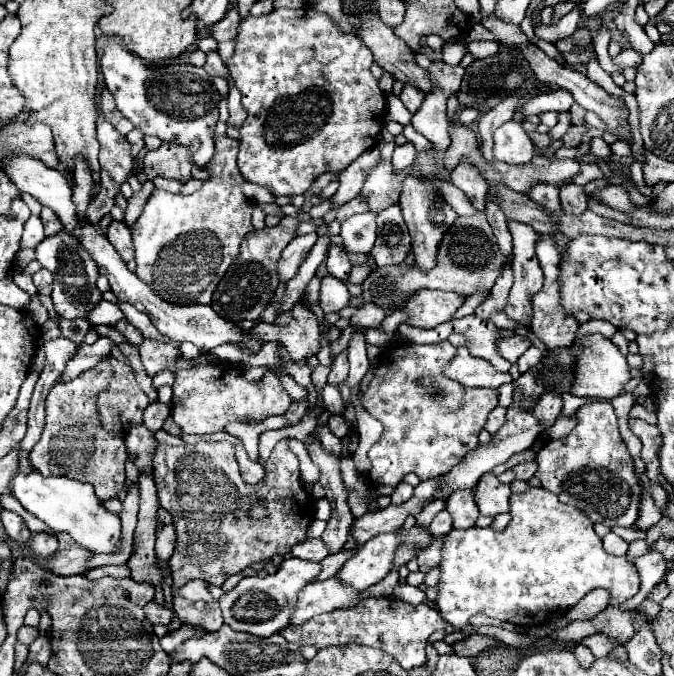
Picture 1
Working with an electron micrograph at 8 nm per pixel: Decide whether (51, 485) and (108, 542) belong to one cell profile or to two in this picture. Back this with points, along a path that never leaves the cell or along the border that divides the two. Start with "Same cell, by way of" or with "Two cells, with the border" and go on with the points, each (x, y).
Same cell, by way of (83, 515)

